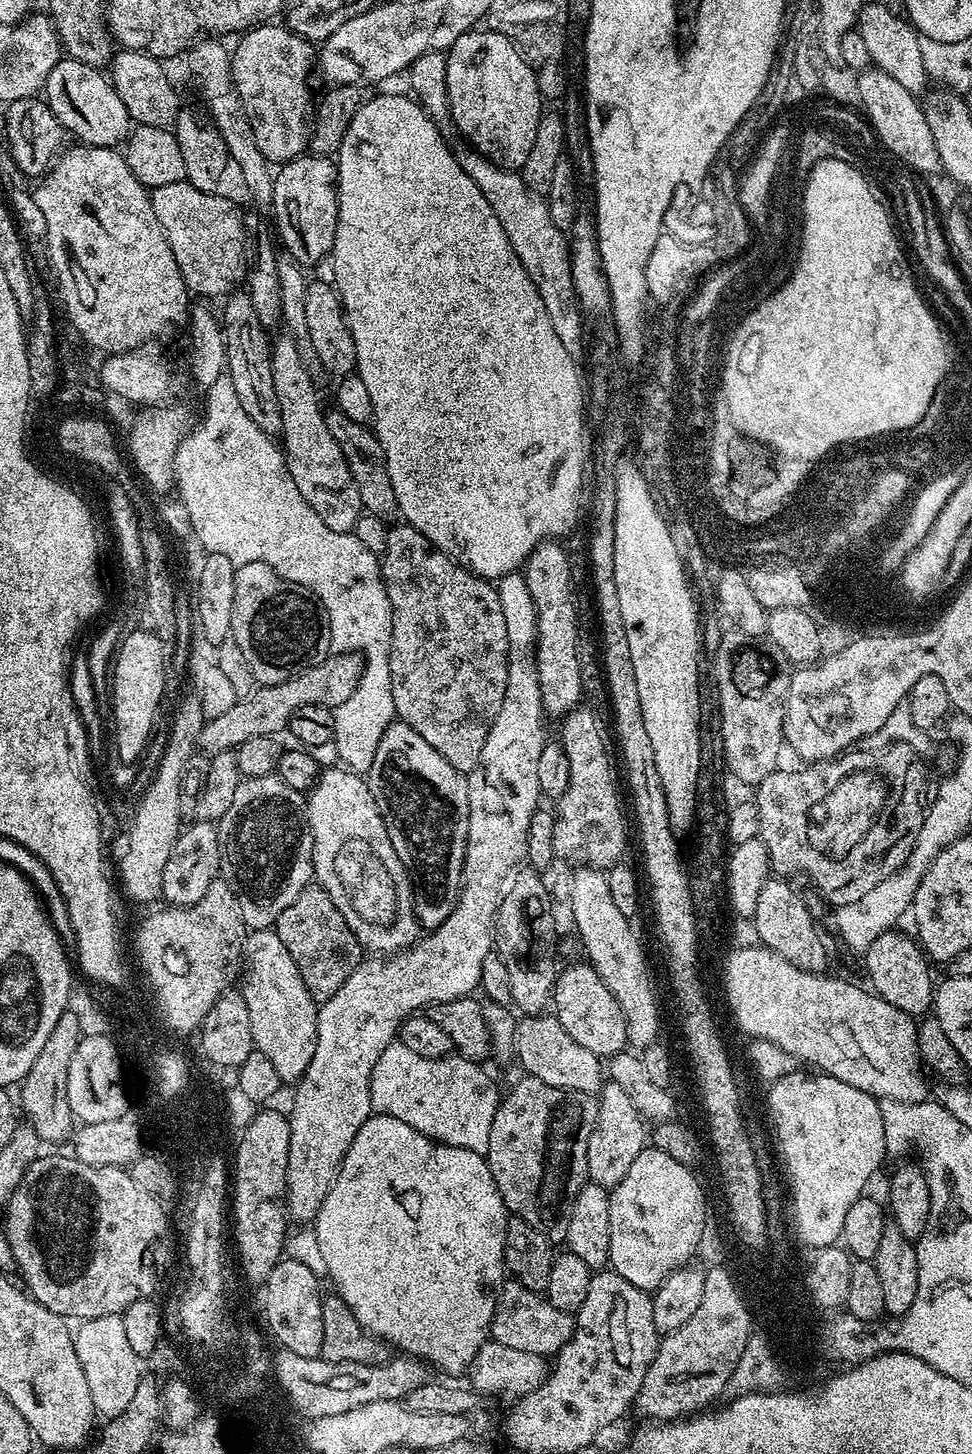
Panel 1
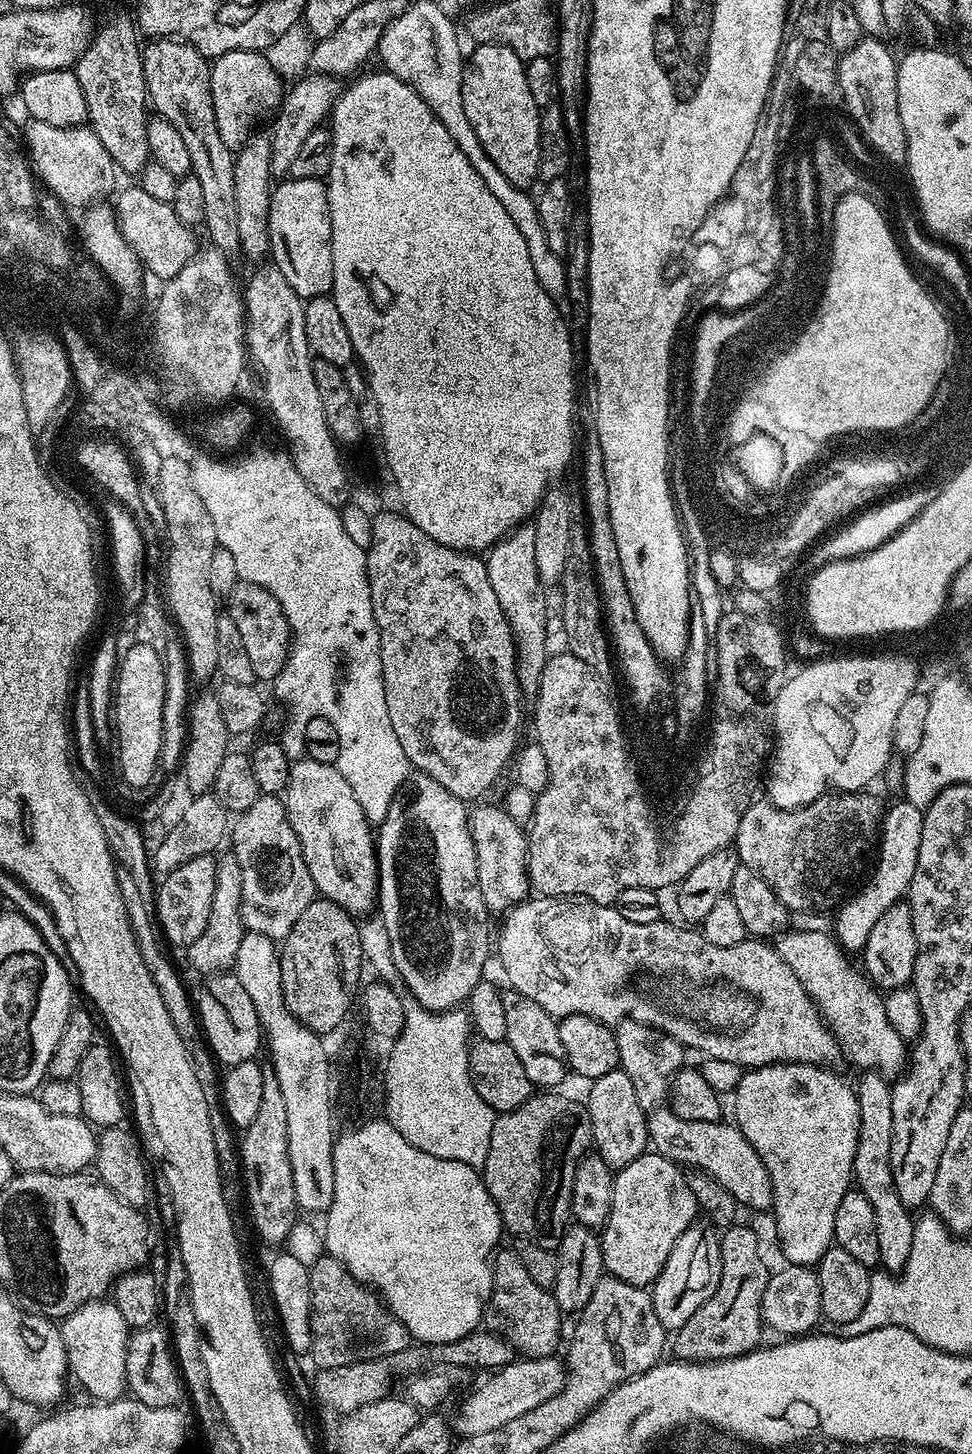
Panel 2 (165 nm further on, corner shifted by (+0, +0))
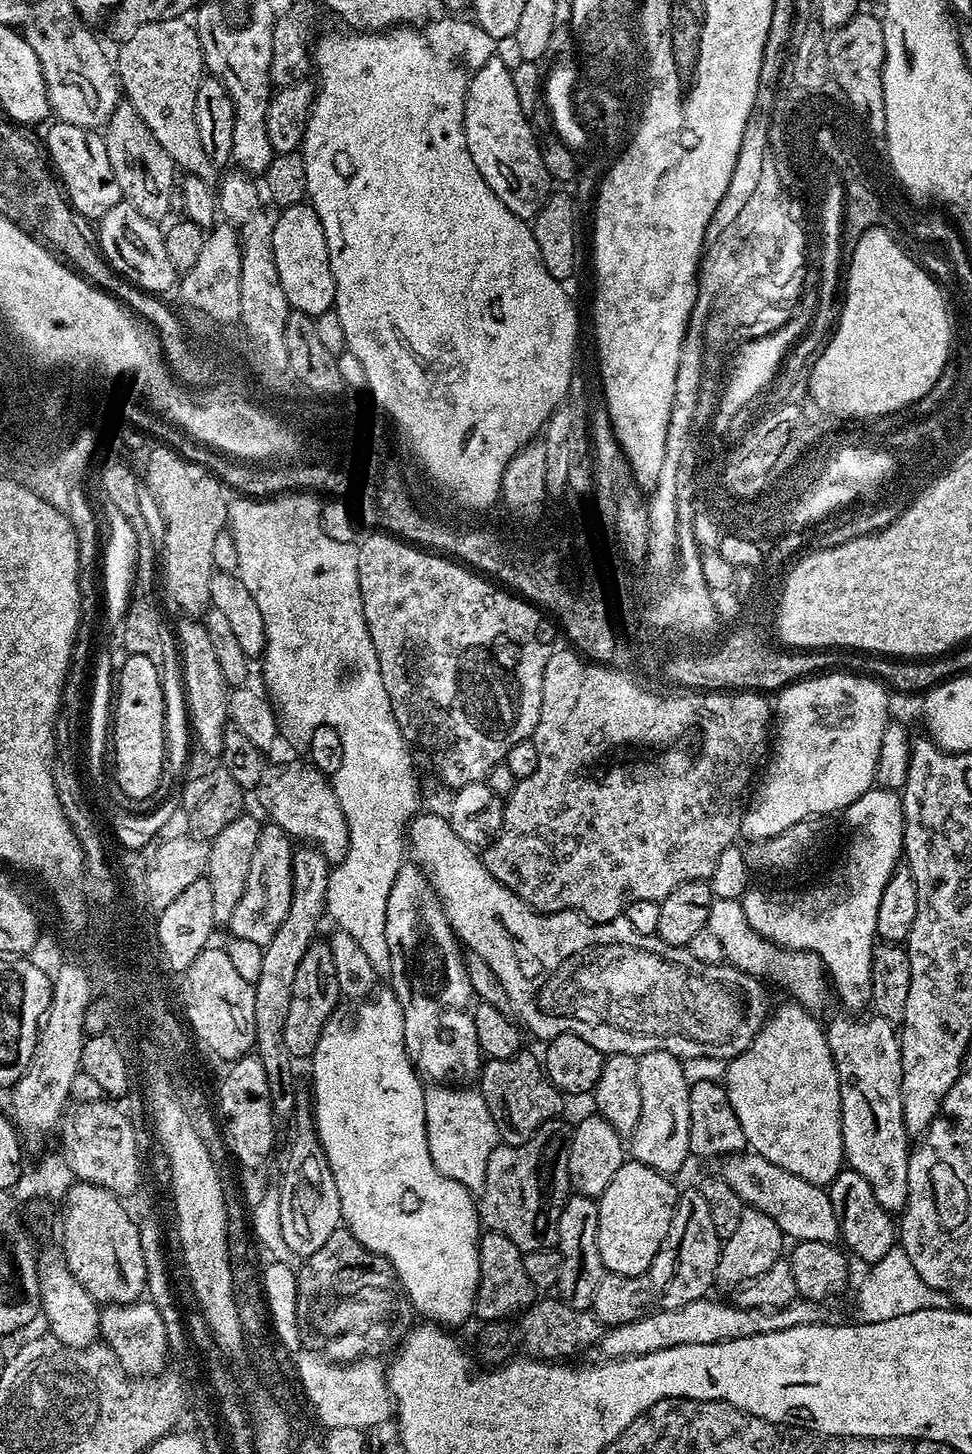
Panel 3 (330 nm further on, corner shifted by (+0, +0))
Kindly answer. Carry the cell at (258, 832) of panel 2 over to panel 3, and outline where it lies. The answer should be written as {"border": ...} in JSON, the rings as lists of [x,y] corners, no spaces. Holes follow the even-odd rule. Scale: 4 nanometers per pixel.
{"border":[[[268,822],[261,827],[254,846],[254,858],[250,858],[248,885],[238,902],[238,906],[234,906],[230,917],[232,936],[246,938],[246,942],[254,942],[261,946],[272,941],[278,926],[290,910],[293,851],[293,841],[278,825]]]}

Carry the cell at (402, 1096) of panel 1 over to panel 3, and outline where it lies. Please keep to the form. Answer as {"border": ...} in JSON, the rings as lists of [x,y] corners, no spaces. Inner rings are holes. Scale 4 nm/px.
{"border":[[[429,1087],[424,1094],[423,1129],[428,1153],[438,1171],[466,1186],[469,1192],[479,1193],[486,1178],[486,1162],[498,1147],[496,1123],[479,1091]]]}

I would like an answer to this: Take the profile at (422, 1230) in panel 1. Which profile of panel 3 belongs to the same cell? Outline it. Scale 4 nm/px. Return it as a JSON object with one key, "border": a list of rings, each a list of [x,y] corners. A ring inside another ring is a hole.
{"border":[[[384,986],[381,992],[373,991],[367,998],[357,999],[355,1002],[344,1002],[337,1006],[324,1024],[322,1034],[318,1038],[318,1046],[312,1051],[310,1063],[312,1063],[310,1103],[316,1118],[316,1131],[320,1133],[320,1144],[328,1156],[328,1165],[338,1186],[343,1227],[349,1228],[354,1234],[354,1238],[358,1238],[358,1242],[362,1242],[362,1246],[366,1246],[366,1250],[389,1260],[396,1271],[399,1287],[402,1289],[407,1303],[409,1300],[424,1315],[421,1317],[425,1321],[441,1326],[462,1323],[468,1315],[470,1317],[473,1315],[476,1287],[480,1277],[480,1237],[482,1235],[480,1210],[473,1193],[469,1192],[466,1186],[454,1182],[454,1178],[446,1178],[446,1174],[438,1171],[428,1153],[426,1134],[423,1129],[425,1089],[420,1088],[420,1080],[416,1077],[414,1070],[416,1068],[404,1046],[402,1006],[391,987]]]}

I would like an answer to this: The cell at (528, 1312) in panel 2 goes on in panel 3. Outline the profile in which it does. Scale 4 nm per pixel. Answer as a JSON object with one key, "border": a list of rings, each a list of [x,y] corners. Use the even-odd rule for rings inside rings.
{"border":[[[485,1231],[480,1237],[480,1277],[476,1287],[475,1315],[484,1322],[504,1322],[507,1316],[515,1317],[524,1309],[531,1306],[537,1299],[538,1289],[532,1285],[530,1278],[526,1278],[526,1266],[524,1265],[524,1253],[510,1238],[506,1238],[497,1232]]]}

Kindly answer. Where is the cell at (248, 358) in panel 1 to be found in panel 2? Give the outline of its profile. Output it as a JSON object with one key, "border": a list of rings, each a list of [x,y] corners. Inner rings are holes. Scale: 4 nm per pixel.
{"border":[[[156,38],[152,44],[143,49],[144,85],[148,88],[148,99],[151,107],[157,108],[159,115],[168,120],[178,134],[182,134],[182,142],[186,142],[186,150],[190,150],[192,163],[191,175],[202,186],[202,206],[204,207],[203,227],[208,227],[208,236],[213,245],[221,250],[239,249],[238,209],[234,198],[234,162],[236,157],[233,149],[222,142],[222,134],[218,134],[218,122],[214,122],[214,98],[210,90],[212,70],[209,61],[193,46],[175,38]]]}

